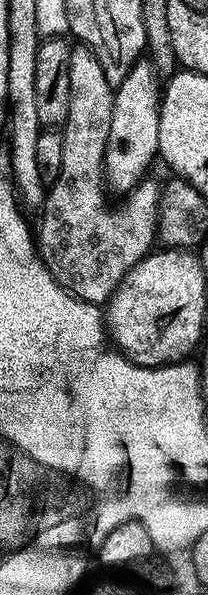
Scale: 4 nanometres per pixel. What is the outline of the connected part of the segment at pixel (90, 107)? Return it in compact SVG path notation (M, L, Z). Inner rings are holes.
M83 44L72 46L70 52L70 112L63 124L62 168L58 180L47 187L44 205L39 207L40 223L34 226L36 253L46 264L50 276L69 294L103 307L112 298L112 293L120 287L125 278L141 260L153 249L152 241L157 241L156 212L160 209L161 183L150 180L140 181L132 190L123 195L117 206L111 206L104 195L104 153L106 136L110 136L110 112L114 88L102 72L102 64L94 56L90 47Z

